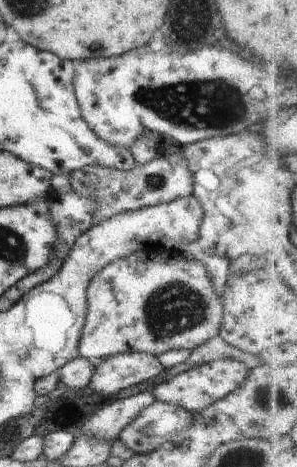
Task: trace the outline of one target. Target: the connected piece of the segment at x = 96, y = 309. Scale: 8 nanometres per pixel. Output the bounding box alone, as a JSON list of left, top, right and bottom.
[78,248,224,363]

